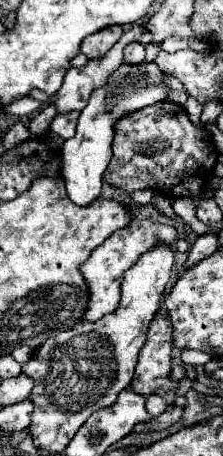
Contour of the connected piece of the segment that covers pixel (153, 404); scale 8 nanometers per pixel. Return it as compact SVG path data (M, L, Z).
M150 395L150 397L146 399L146 409L148 409L148 413L150 413L152 417L158 417L160 413L164 413L164 411L168 409L168 403L166 403L160 395Z

